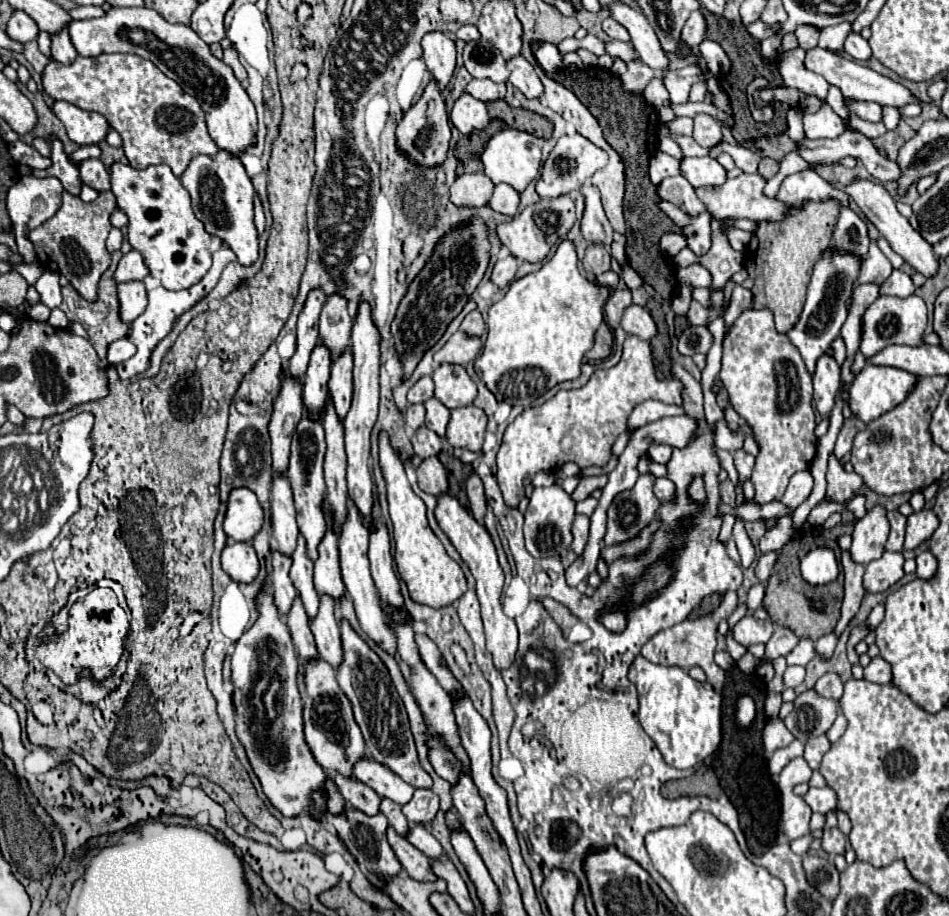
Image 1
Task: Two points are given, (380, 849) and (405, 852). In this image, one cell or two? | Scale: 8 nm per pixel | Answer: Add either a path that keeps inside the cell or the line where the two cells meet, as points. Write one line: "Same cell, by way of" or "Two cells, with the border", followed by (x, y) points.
Two cells, with the border (390, 826), (387, 831), (387, 839), (397, 859), (403, 866), (403, 873)

